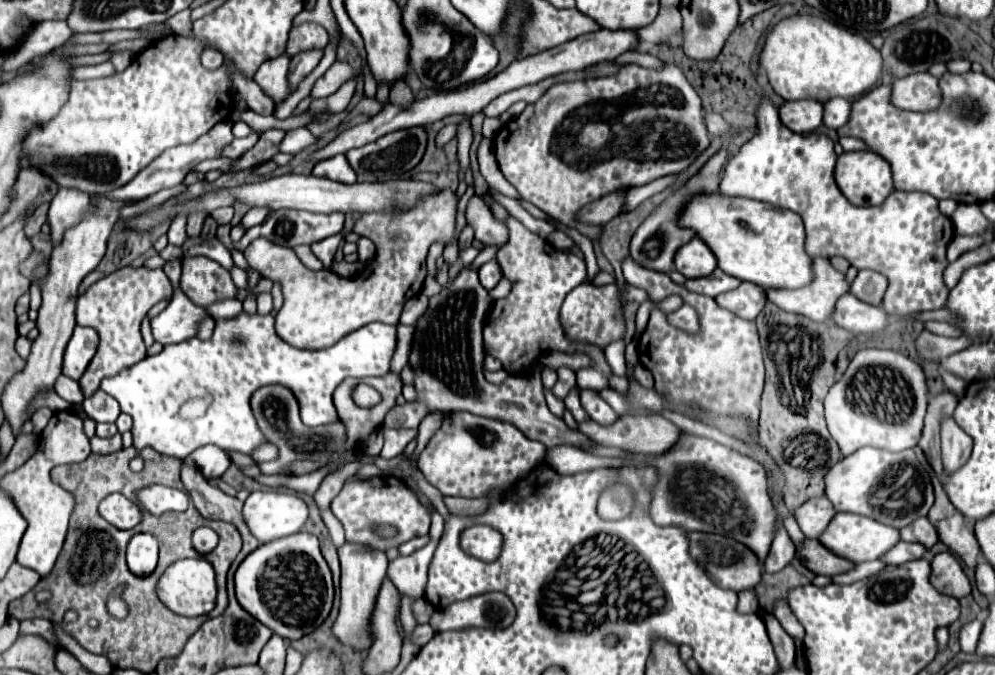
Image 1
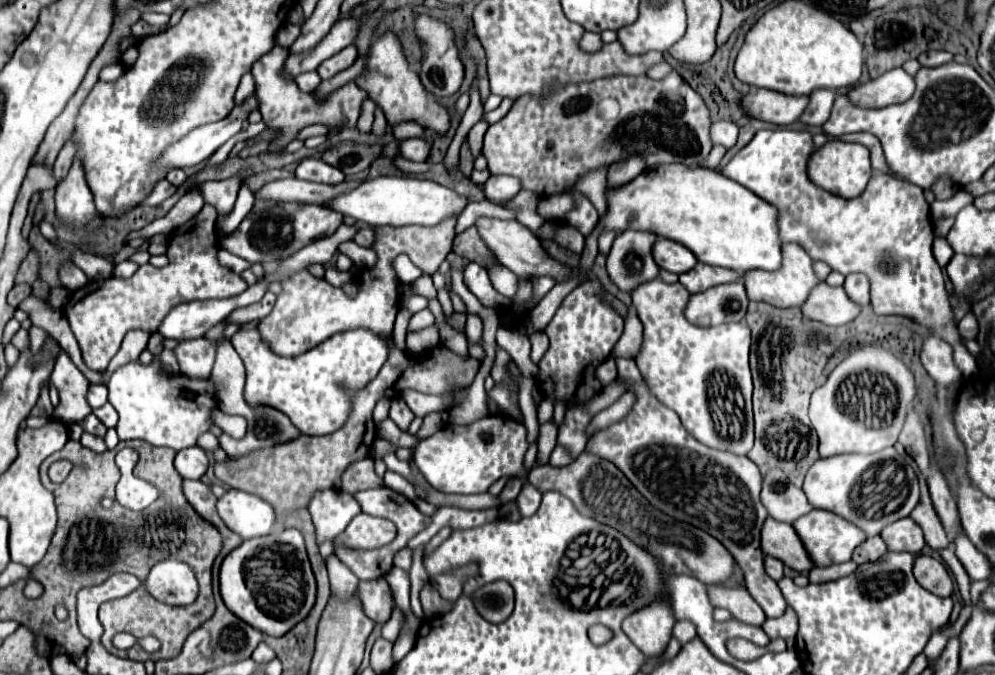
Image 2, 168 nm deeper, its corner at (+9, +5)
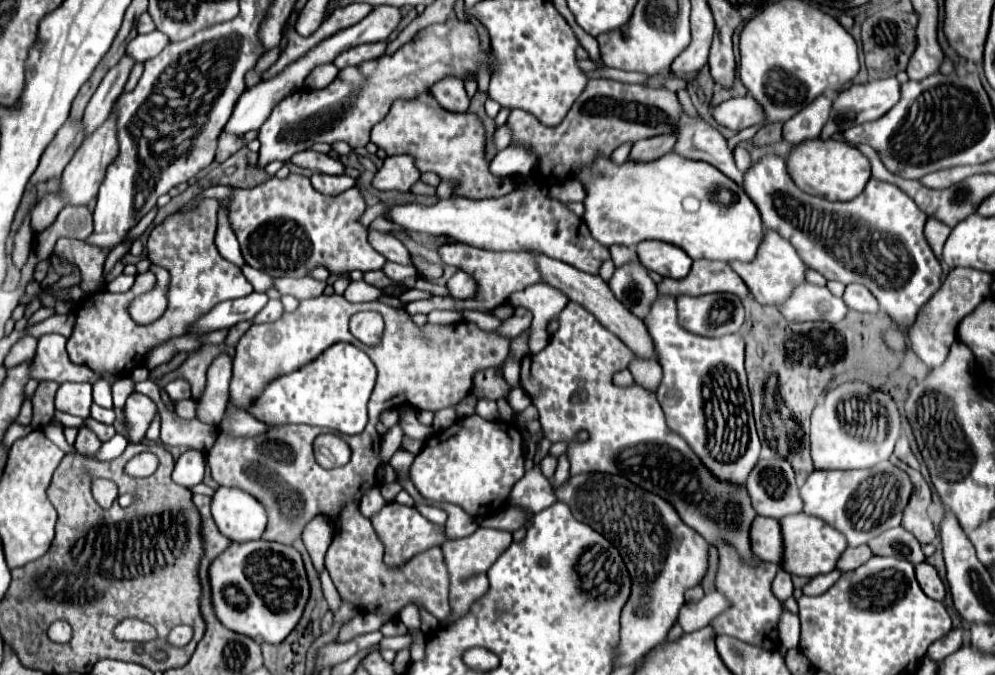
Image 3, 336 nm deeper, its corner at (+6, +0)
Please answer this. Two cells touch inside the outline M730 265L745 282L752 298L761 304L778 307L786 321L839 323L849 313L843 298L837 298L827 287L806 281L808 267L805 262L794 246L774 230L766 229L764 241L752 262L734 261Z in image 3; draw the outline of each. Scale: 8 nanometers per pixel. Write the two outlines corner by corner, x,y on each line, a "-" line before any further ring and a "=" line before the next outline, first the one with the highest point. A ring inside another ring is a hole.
766,229
765,238
758,249
757,256
752,262
730,262
731,268
739,274
741,281
745,282
750,295
755,301
769,306
781,306
793,294
793,291
806,282
805,262
790,242
782,238
774,230
=
802,283
778,309
789,322
839,323
849,313
843,298
837,298
827,287

